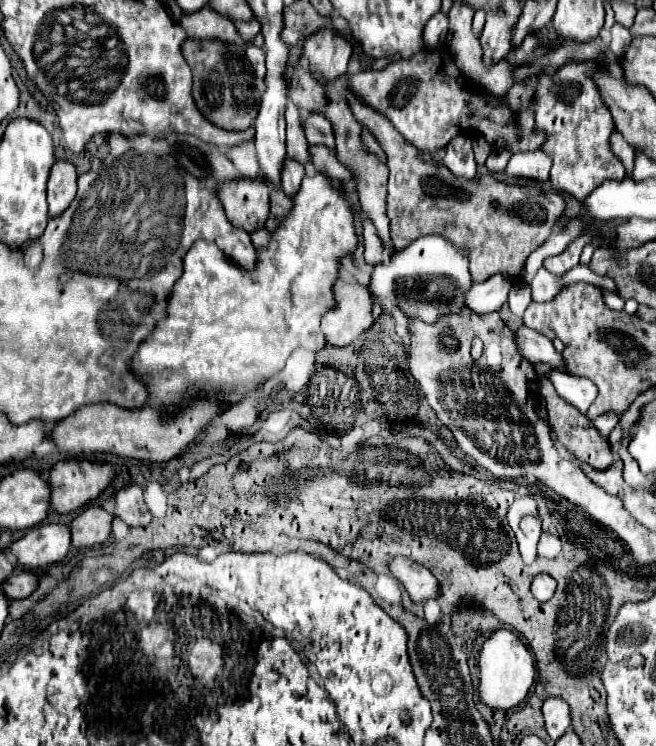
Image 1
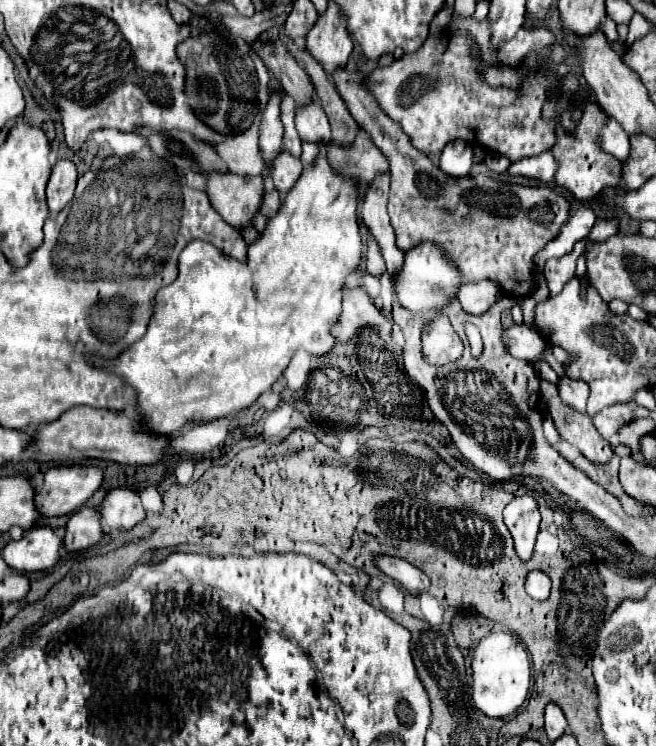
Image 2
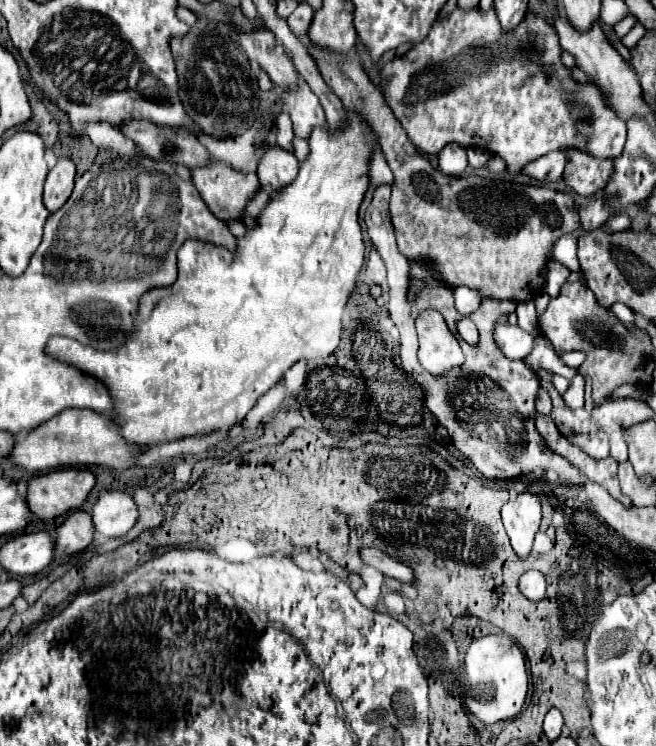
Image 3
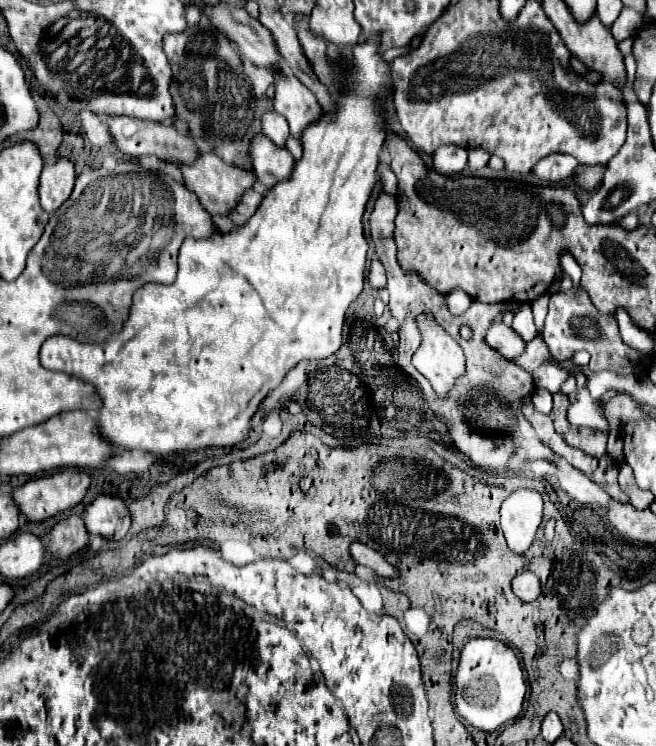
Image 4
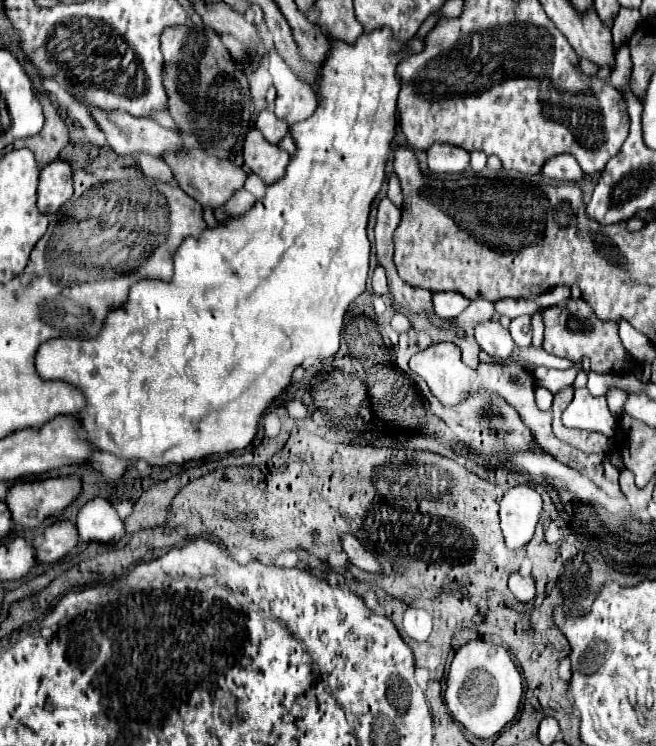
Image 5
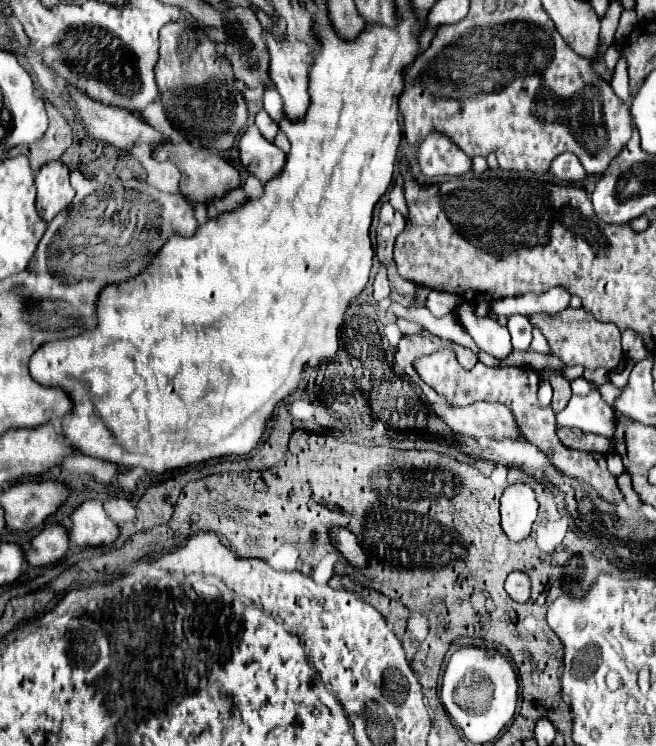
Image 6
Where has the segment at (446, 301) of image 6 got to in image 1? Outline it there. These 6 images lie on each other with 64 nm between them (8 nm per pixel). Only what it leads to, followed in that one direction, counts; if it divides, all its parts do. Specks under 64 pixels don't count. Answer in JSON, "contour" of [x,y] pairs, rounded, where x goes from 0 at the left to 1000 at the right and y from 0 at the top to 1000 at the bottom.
{"contour":[[[765,367],[747,370],[741,378],[723,381],[716,386],[716,391],[710,394],[710,410],[726,416],[729,421],[759,418],[765,413],[765,408],[771,405],[777,386],[780,386],[780,381],[777,381],[777,375],[771,375],[771,370],[765,370]]]}

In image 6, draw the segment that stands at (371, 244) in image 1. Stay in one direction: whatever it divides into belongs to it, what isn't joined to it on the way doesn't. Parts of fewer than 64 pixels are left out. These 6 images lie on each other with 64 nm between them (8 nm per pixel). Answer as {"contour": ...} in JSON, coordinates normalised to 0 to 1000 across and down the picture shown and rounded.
{"contour":[[[579,359],[579,365],[573,367],[569,379],[569,398],[575,405],[593,398],[593,375],[588,375],[588,362]]]}

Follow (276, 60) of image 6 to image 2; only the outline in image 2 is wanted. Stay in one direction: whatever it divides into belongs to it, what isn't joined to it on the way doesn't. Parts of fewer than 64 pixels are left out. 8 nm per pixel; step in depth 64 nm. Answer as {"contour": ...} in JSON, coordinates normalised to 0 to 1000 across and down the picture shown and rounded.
{"contour":[[[485,137],[451,142],[451,172],[463,190],[503,190],[503,166]]]}

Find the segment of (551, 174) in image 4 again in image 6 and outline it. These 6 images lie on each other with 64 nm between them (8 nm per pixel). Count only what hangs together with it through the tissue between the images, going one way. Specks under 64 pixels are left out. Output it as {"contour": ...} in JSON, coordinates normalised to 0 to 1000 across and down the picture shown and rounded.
{"contour":[[[857,206],[857,209],[848,209],[838,220],[838,228],[835,228],[845,239],[851,241],[860,241],[860,244],[881,244],[881,241],[890,241],[893,239],[893,231],[887,225],[887,220],[881,217],[881,212],[875,206]]]}

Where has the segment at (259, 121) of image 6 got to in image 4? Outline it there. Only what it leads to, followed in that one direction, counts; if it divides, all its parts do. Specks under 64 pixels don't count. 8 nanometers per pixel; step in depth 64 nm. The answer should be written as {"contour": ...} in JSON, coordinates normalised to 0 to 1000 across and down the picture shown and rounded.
{"contour":[[[409,150],[399,157],[399,178],[410,184],[421,196],[430,198],[442,182],[439,161],[427,155],[424,150]]]}

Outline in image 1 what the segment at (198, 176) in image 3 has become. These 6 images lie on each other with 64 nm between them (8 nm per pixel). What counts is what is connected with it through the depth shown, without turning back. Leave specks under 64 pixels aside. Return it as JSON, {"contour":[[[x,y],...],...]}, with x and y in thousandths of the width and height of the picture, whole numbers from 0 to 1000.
{"contour":[[[399,239],[335,247],[329,257],[357,303],[372,306],[381,314],[405,303],[405,295],[412,292],[412,257]]]}

